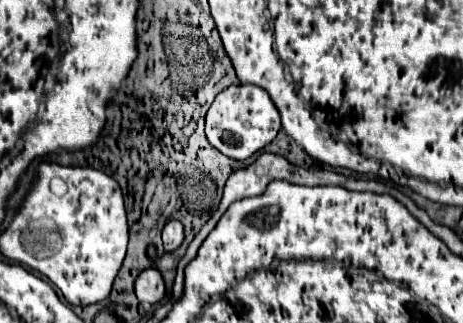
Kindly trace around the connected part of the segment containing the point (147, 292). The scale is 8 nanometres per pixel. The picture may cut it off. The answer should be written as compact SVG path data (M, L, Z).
M149 267L145 269L137 281L135 281L135 293L137 293L137 299L141 303L159 303L163 297L165 297L165 281L163 281L163 275L159 269L155 267Z

